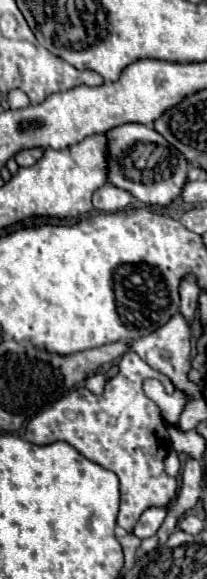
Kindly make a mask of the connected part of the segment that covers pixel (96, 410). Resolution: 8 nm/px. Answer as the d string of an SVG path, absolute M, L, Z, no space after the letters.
M126 352L118 366L120 372L106 382L102 396L92 396L84 386L78 386L48 410L34 416L28 422L26 440L40 446L64 440L88 460L112 470L120 478L118 524L132 532L136 520L146 508L170 504L178 490L176 478L170 478L164 472L164 458L172 448L164 418L158 404L142 390L142 384L148 378L160 380L168 394L174 392L174 384L134 352Z

